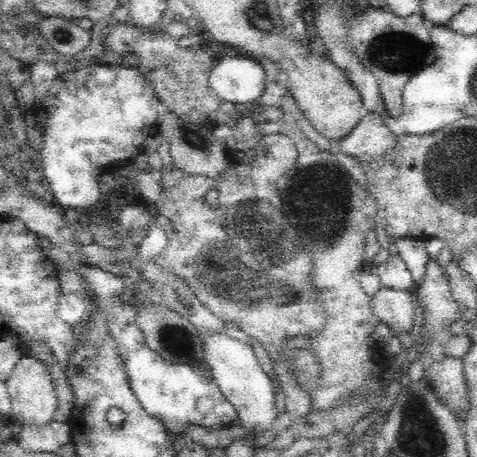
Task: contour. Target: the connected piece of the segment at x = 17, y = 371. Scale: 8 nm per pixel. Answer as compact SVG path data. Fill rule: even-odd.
M28 353L22 354L13 367L6 384L11 398L11 411L7 418L15 428L22 425L28 426L28 424L42 426L53 420L52 416L57 408L57 395L54 386L52 386L48 367L40 359L30 357Z

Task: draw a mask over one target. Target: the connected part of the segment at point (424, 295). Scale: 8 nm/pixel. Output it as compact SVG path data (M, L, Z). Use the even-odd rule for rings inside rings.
M430 259L426 268L426 278L413 290L415 302L424 309L425 328L431 339L424 356L424 368L438 358L445 356L444 346L450 339L449 325L459 316L458 304L452 297L452 291L446 272L434 259Z

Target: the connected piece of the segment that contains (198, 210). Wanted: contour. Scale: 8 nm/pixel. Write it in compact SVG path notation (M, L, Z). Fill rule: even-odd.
M270 133L259 139L255 149L255 159L249 165L235 162L217 179L184 174L173 186L162 190L160 198L155 202L157 214L169 218L174 235L166 249L154 260L163 270L186 280L198 301L215 317L254 337L270 353L272 360L280 361L285 340L295 336L317 335L326 324L327 313L314 287L314 257L302 250L302 244L292 230L290 221L282 216L284 211L277 189L277 180L297 164L299 152L296 142L291 136ZM213 188L219 192L217 208L209 206L204 200L206 193ZM234 224L236 230L252 226L252 232L226 232L234 228Z

